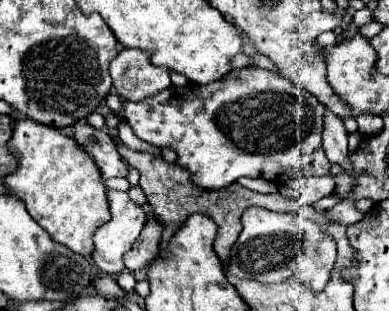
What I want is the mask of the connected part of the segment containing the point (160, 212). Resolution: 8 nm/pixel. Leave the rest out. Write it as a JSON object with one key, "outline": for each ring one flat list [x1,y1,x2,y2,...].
{"outline":[[116,139,116,147,118,147,118,153,122,155,122,159,126,159,126,163,130,167,138,169,140,187,144,189,144,193,148,197,148,203,152,205,152,211,154,211,156,219,160,219,160,223,164,223,166,227,174,227,174,225,180,227,182,221,186,221,192,213,202,213,202,215,210,217,218,225,218,235,216,235,216,241,214,241,214,249,216,249,216,253,218,253,218,257,222,259,224,265,228,263,230,249,232,249,234,241,240,235,240,217,242,217,244,209,252,207,254,203,266,203,266,209,278,211,278,213,301,213,304,218,326,228,330,225,330,220,325,216,325,211,318,211,312,205,300,207,294,199,288,199,288,197,284,197,280,193,264,195,264,193,250,191,250,189,242,187,240,183,232,183,232,185,222,187,222,189,204,191,204,189,200,189,200,187,196,187,192,183,190,173,188,173,186,167,180,167,178,163,166,163,160,155,132,151,120,139]]}

